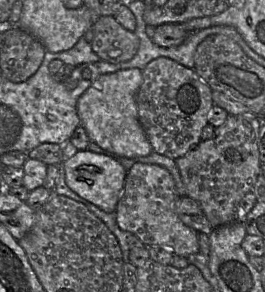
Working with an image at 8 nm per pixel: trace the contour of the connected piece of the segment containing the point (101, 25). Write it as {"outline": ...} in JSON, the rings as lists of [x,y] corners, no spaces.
{"outline":[[[99,16],[92,26],[93,51],[103,61],[117,64],[131,60],[139,48],[137,35],[124,28],[113,16]]]}

